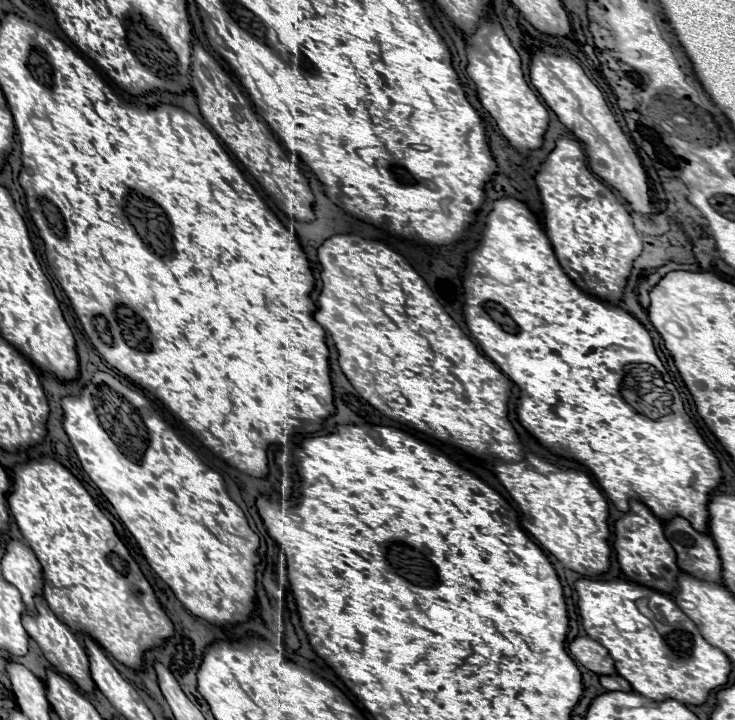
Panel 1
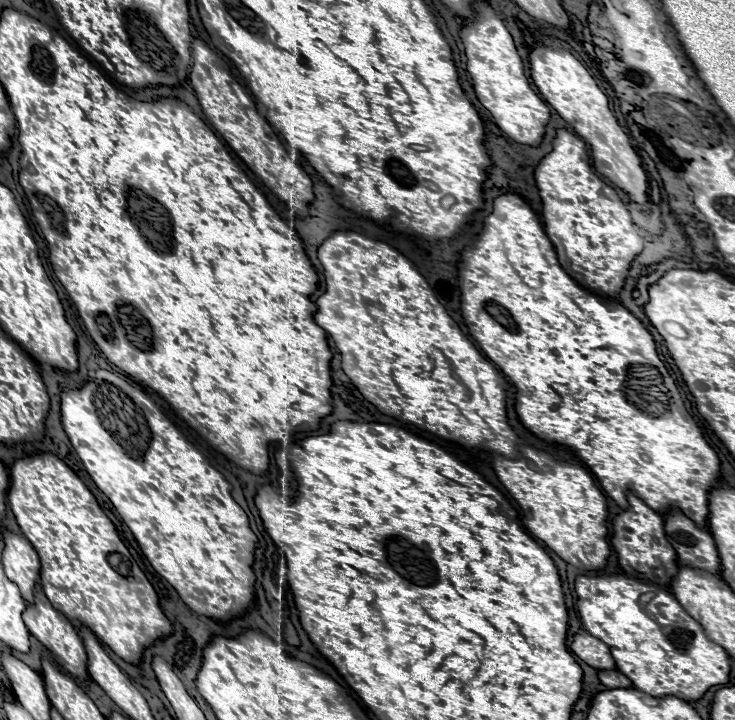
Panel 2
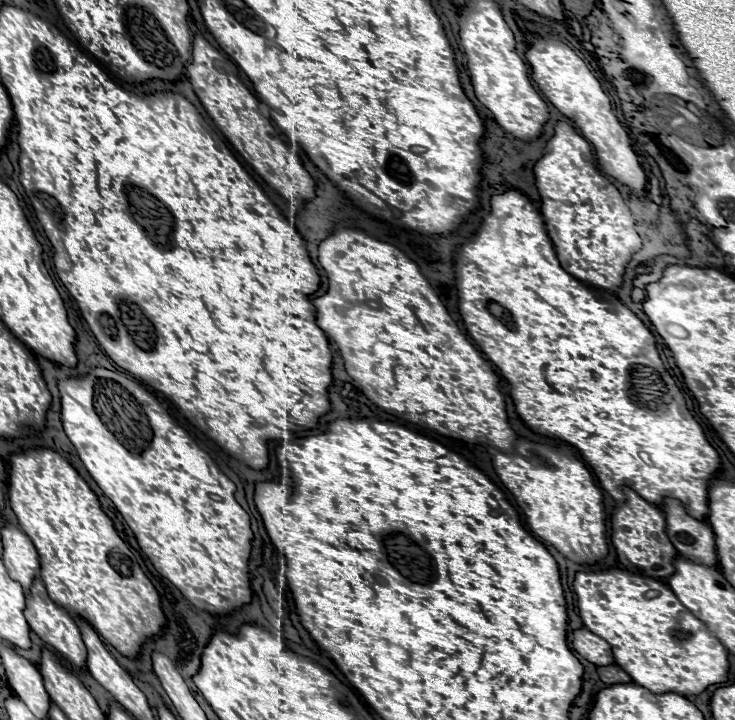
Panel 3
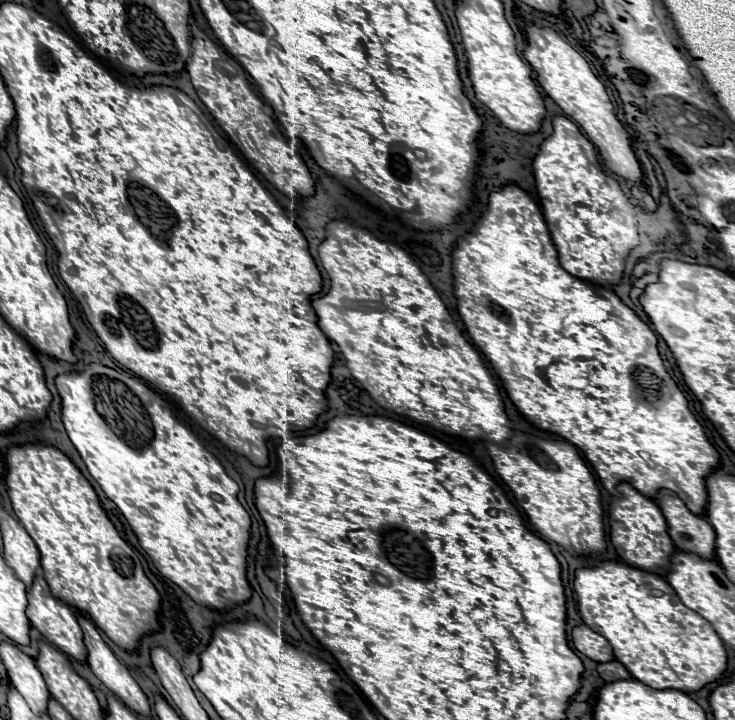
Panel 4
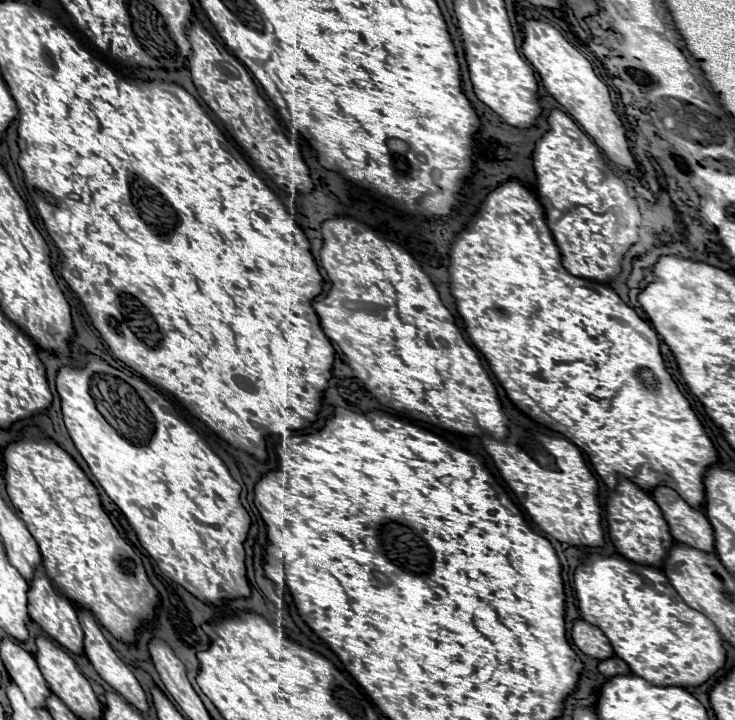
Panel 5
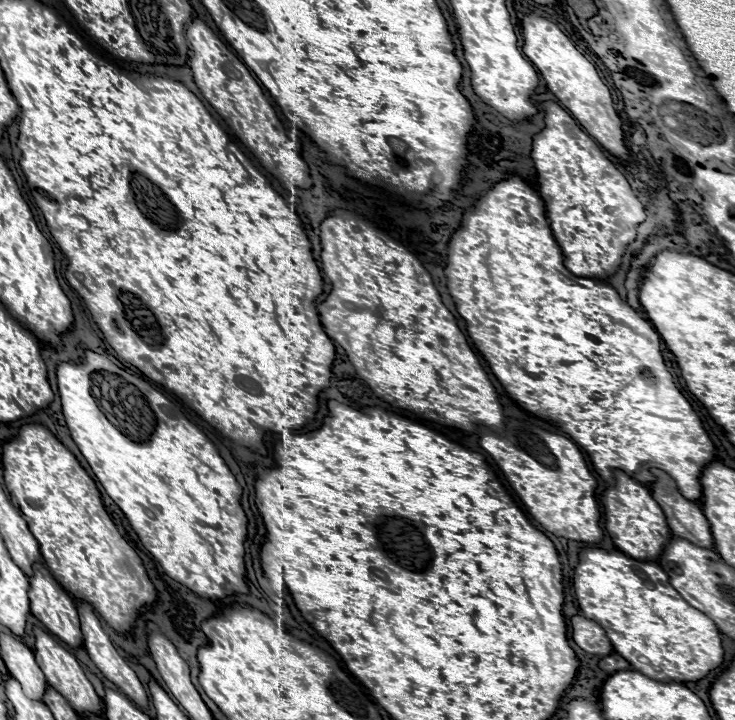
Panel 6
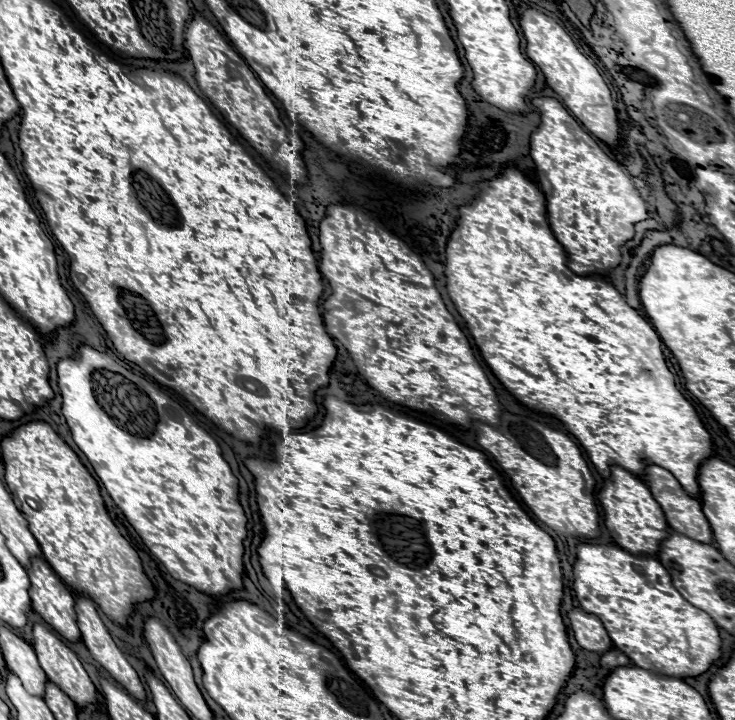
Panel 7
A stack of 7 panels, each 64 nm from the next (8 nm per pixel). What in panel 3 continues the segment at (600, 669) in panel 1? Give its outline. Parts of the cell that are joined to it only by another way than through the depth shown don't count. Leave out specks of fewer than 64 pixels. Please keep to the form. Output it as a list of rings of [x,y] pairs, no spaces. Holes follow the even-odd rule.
[[[586,628],[574,630],[572,646],[582,658],[586,658],[588,662],[592,662],[596,666],[614,664],[614,656],[612,656],[610,644],[602,642],[602,638],[598,638],[596,634],[590,634],[590,630],[586,630]]]

